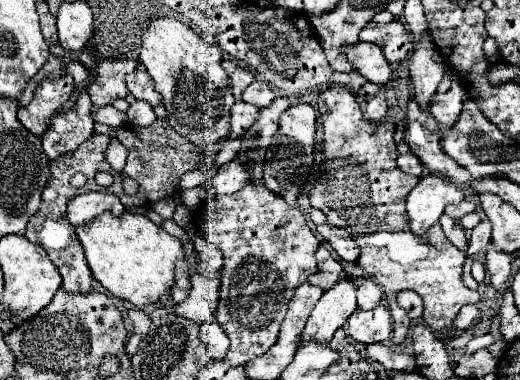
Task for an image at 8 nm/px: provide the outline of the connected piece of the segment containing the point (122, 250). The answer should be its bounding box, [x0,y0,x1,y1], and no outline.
[76,210,184,308]

